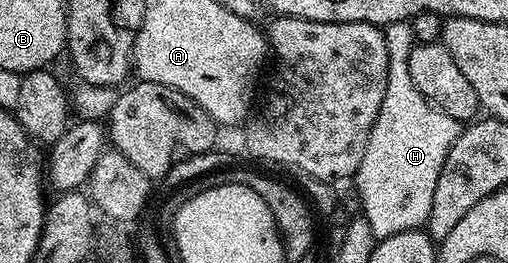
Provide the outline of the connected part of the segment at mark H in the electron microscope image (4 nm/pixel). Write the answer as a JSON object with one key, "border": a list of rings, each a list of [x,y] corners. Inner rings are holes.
{"border":[[[410,21],[391,22],[382,27],[382,31],[385,48],[389,52],[389,80],[385,88],[385,100],[381,100],[381,112],[369,132],[369,144],[365,144],[365,156],[361,156],[361,164],[353,176],[359,190],[361,217],[369,224],[369,228],[373,228],[376,240],[388,238],[397,232],[426,227],[429,208],[433,208],[433,188],[437,188],[437,176],[441,176],[441,168],[445,168],[445,156],[449,156],[449,148],[453,148],[461,129],[461,123],[453,120],[453,116],[445,116],[445,112],[417,92],[413,76],[409,76],[409,52],[413,52],[417,44]]]}

